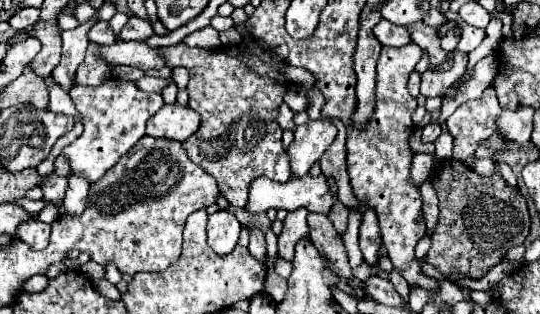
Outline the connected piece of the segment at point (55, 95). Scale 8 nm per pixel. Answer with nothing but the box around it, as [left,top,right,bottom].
[48,84,78,124]

